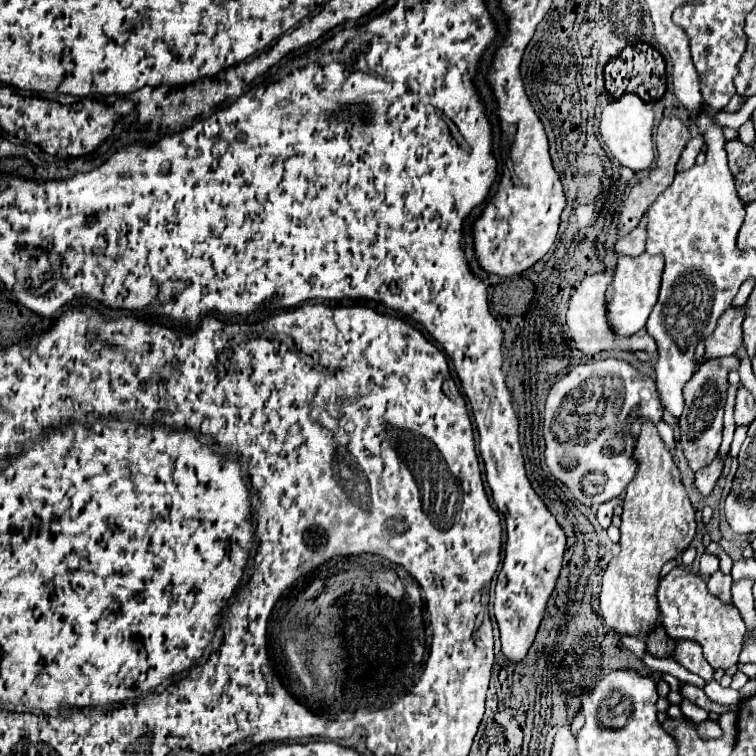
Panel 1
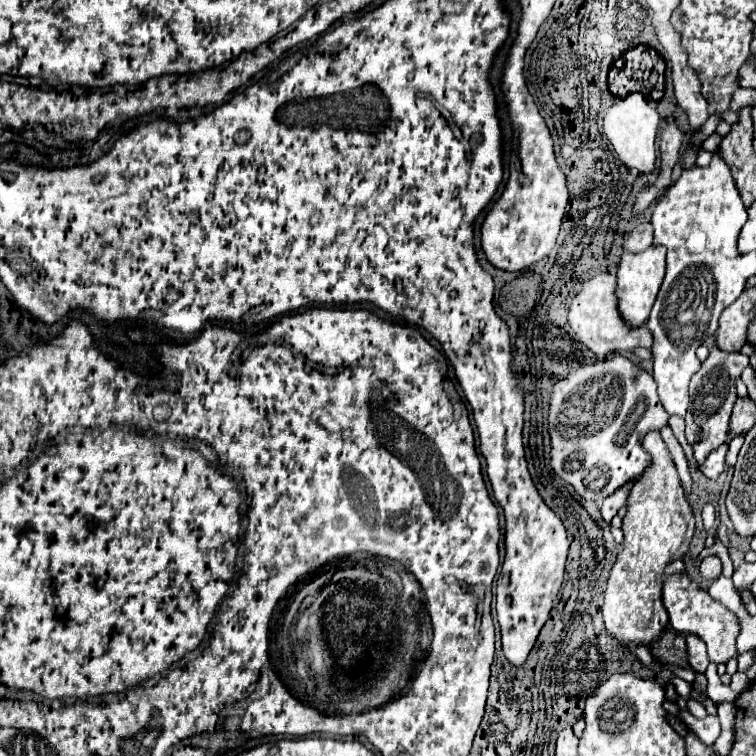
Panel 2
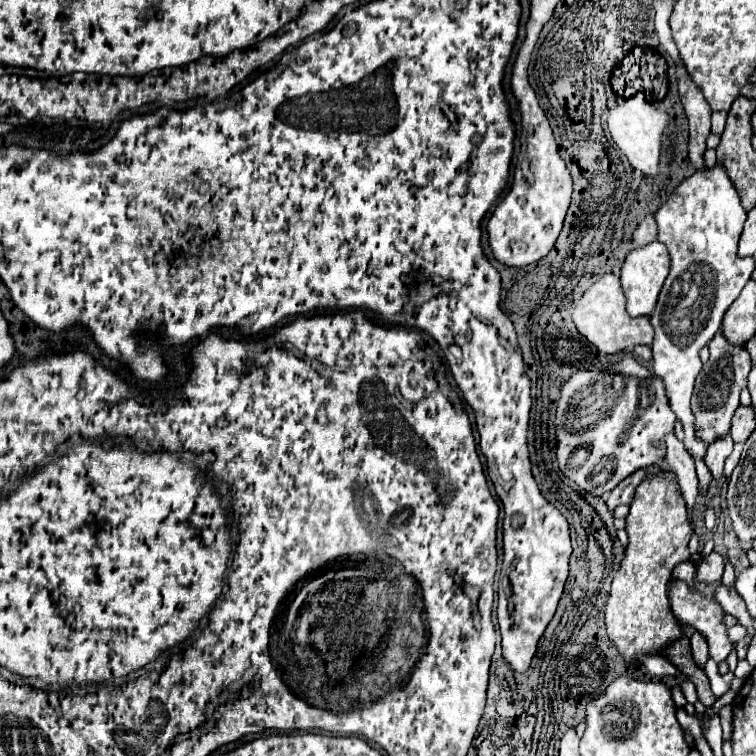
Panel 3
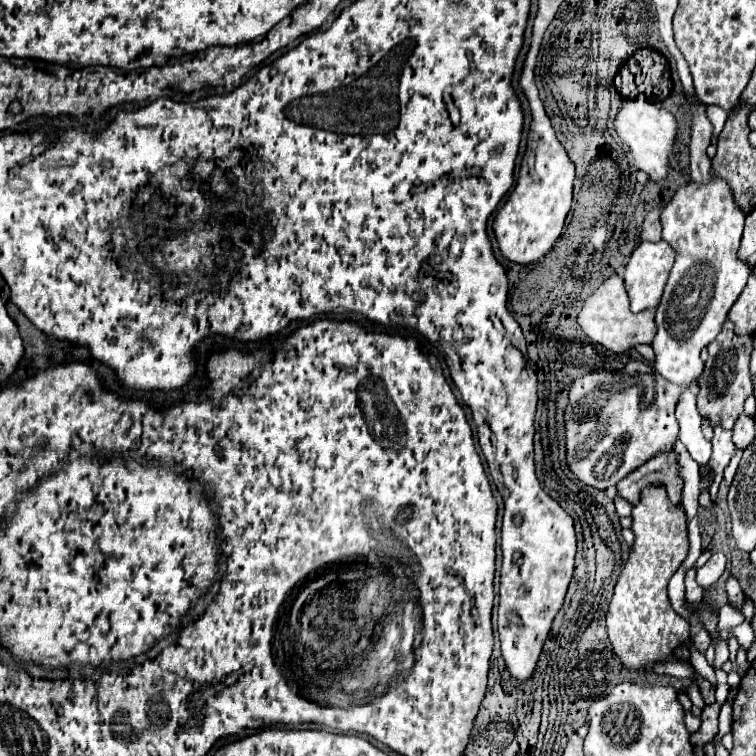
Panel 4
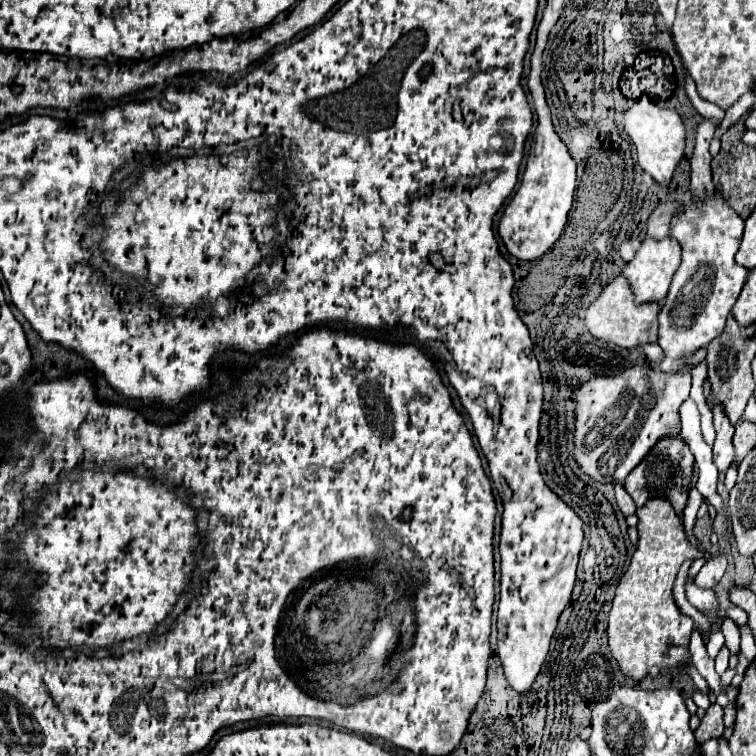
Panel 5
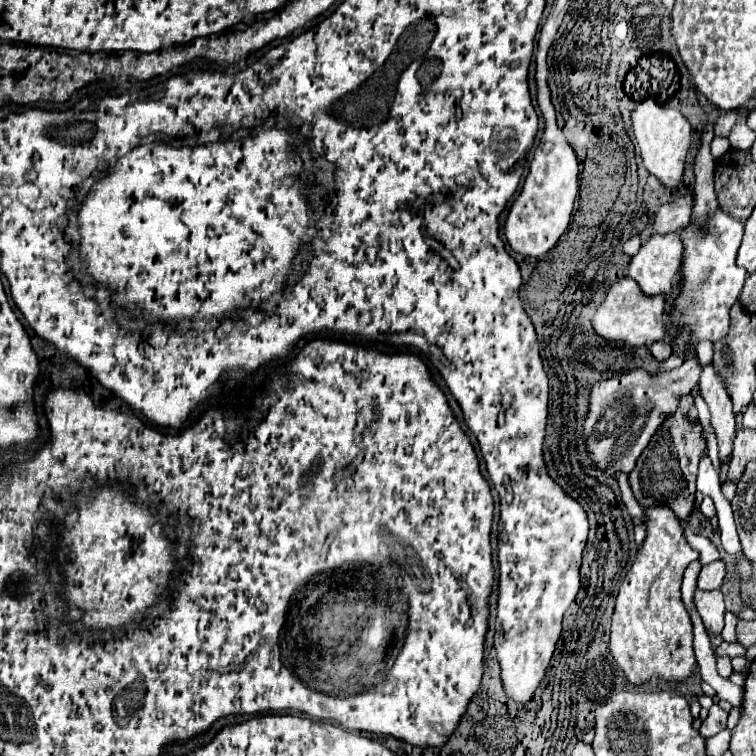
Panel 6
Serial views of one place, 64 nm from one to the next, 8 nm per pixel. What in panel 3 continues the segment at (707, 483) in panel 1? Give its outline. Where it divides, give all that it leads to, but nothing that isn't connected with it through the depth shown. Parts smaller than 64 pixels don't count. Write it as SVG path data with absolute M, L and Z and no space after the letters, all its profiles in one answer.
M730 434L714 440L714 442L712 442L712 448L708 448L708 456L704 458L704 462L706 462L706 466L710 468L710 472L712 472L712 476L714 476L716 482L722 478L724 462L726 462L726 458L732 454L732 450L734 450L734 442L732 442Z

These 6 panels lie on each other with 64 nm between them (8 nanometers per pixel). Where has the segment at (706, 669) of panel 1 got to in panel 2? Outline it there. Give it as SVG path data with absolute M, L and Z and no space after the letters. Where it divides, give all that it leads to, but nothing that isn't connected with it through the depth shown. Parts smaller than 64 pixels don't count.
M693 634L686 636L688 650L688 662L696 672L704 672L709 665L706 644L699 637Z

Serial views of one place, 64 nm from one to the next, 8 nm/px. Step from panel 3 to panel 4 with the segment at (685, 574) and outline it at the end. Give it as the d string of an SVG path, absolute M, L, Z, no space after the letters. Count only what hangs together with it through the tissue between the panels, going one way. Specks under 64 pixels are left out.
M692 568L686 572L686 600L690 604L696 604L696 602L700 604L702 598L704 598L704 590L696 584L696 570Z

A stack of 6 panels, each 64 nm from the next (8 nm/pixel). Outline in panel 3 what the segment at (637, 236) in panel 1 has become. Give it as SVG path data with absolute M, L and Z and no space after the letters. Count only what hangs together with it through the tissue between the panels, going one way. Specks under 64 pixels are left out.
M648 214L640 222L640 226L636 228L632 242L634 242L634 246L644 246L644 244L650 244L654 240L658 240L658 226L656 226L656 220L654 220L654 214Z

